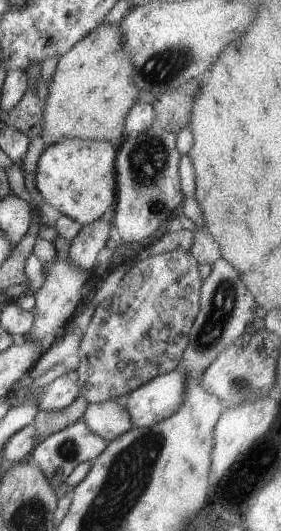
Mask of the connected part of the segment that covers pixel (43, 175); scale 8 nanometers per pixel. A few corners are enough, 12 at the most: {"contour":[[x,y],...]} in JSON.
{"contour":[[62,140],[36,170],[44,201],[84,226],[115,204],[117,145]]}

